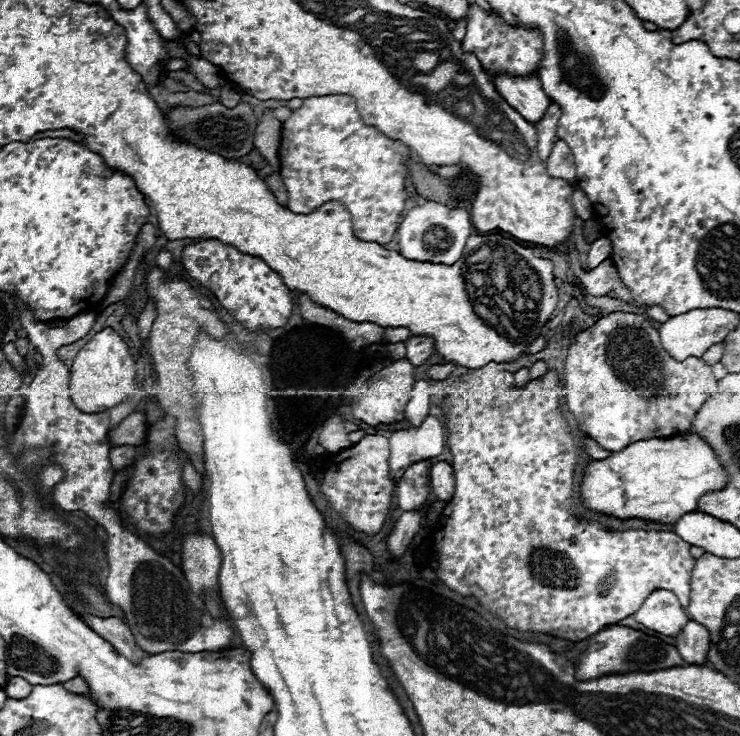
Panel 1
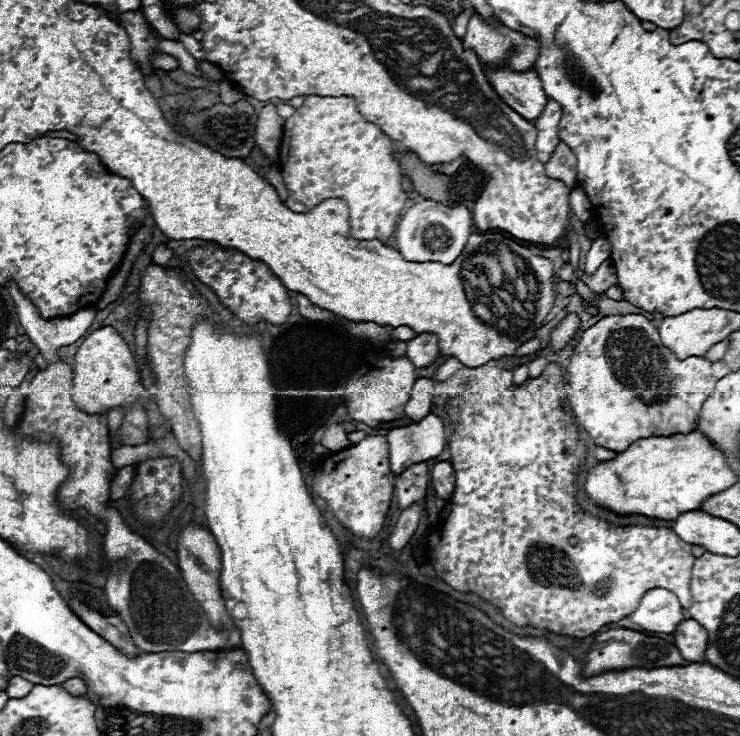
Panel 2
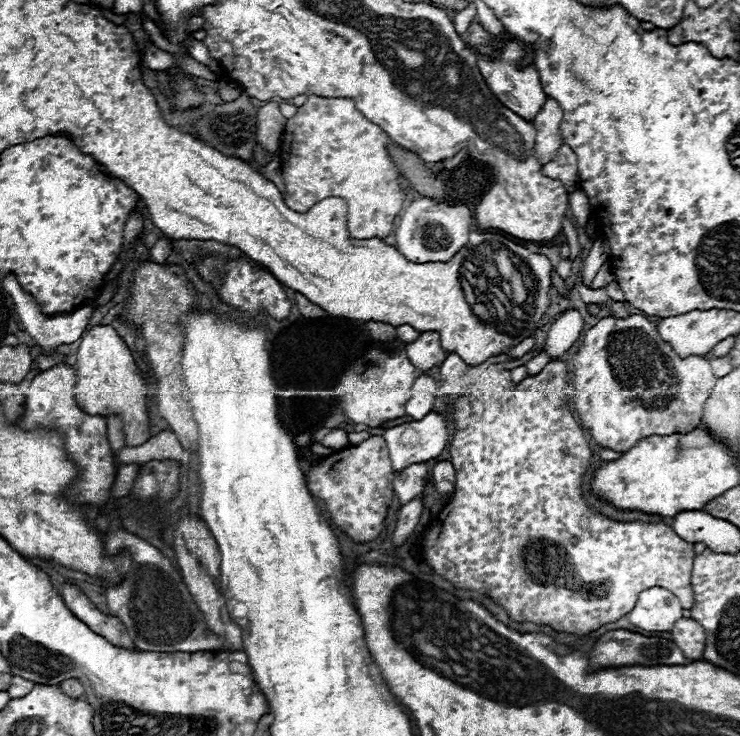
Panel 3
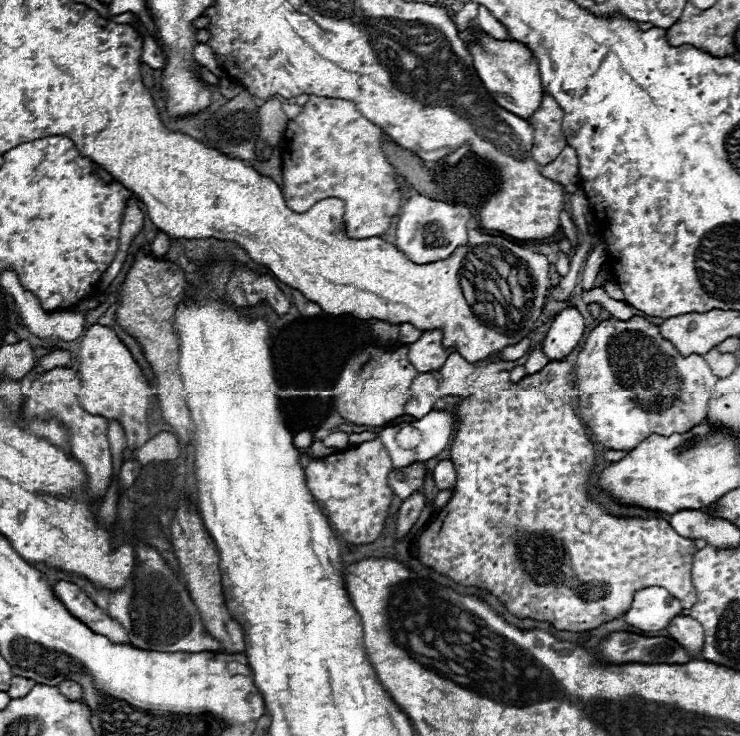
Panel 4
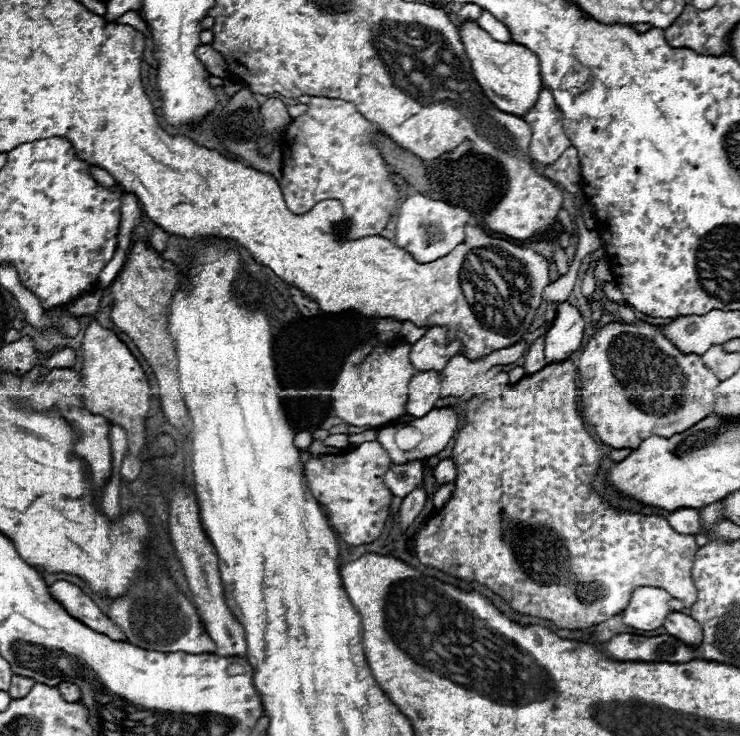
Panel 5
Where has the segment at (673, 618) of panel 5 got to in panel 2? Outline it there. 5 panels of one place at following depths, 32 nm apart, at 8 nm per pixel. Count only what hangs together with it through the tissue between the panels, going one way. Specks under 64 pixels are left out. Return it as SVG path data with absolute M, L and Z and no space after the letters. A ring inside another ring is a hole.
M682 620L674 632L674 642L688 662L704 662L708 634L696 620Z

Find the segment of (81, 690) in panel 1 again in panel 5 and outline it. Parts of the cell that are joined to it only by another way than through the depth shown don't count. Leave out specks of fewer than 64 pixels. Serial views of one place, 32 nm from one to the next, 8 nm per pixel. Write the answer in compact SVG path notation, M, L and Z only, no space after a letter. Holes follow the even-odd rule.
M62 682L62 684L58 684L58 690L66 702L78 702L80 700L80 688L76 684Z

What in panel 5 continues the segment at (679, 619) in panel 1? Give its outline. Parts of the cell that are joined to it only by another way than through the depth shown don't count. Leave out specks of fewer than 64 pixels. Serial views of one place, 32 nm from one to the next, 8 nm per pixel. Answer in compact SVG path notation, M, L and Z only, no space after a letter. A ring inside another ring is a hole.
M640 586L630 594L628 606L620 612L620 618L630 628L654 630L664 624L670 610L684 610L684 604L662 588Z

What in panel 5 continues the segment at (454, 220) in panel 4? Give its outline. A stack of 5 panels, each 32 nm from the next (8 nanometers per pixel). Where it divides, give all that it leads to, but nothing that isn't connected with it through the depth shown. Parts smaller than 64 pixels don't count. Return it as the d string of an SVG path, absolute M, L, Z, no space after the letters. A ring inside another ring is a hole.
M412 194L404 200L400 200L396 210L396 246L410 252L418 262L432 262L448 252L452 252L458 244L464 242L466 234L464 228L470 222L470 212L464 208L450 206L446 202L438 202L432 198L426 198L422 194Z

